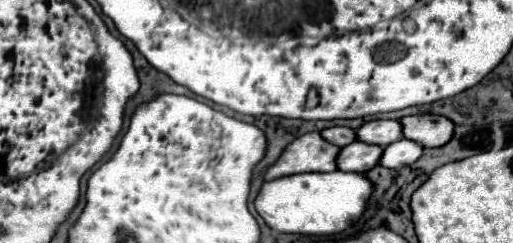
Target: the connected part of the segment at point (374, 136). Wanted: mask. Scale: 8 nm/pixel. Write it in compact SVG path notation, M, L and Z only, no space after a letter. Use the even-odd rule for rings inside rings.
M373 120L363 124L357 130L357 136L367 144L377 144L381 148L387 148L391 142L389 136L395 136L395 142L403 138L403 126L397 120Z

